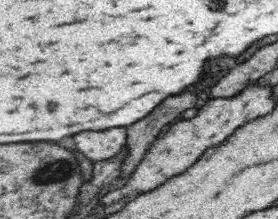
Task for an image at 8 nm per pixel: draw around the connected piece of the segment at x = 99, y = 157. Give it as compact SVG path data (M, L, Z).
M110 128L101 132L81 132L73 136L77 150L93 163L104 161L119 154L127 142L127 128Z

